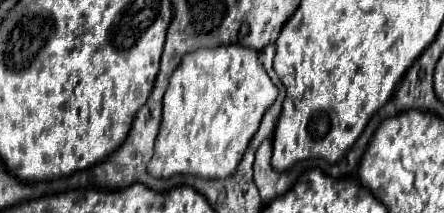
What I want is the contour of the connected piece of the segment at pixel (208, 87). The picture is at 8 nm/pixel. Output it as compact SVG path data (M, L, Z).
M220 45L214 49L196 49L182 57L182 63L170 77L168 89L164 93L162 123L154 145L154 157L148 163L148 173L152 177L174 177L174 175L198 175L224 179L236 171L248 141L256 133L264 111L276 101L278 89L262 69L258 53L242 45Z

